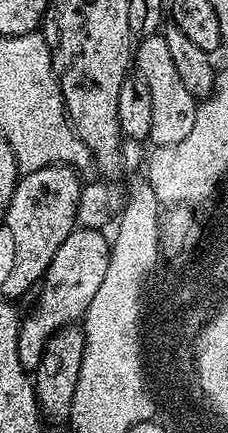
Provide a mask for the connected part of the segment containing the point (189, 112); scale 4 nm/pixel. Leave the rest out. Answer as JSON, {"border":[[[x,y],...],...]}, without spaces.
{"border":[[[163,35],[147,36],[135,45],[134,68],[135,71],[136,68],[140,71],[137,72],[139,79],[146,82],[150,90],[150,106],[154,106],[151,143],[161,148],[182,142],[182,138],[187,138],[191,128],[194,127],[198,101],[190,94],[190,90],[186,90],[186,86],[182,86],[182,78],[178,78],[178,69],[174,66],[174,61],[170,59],[170,46]]]}

